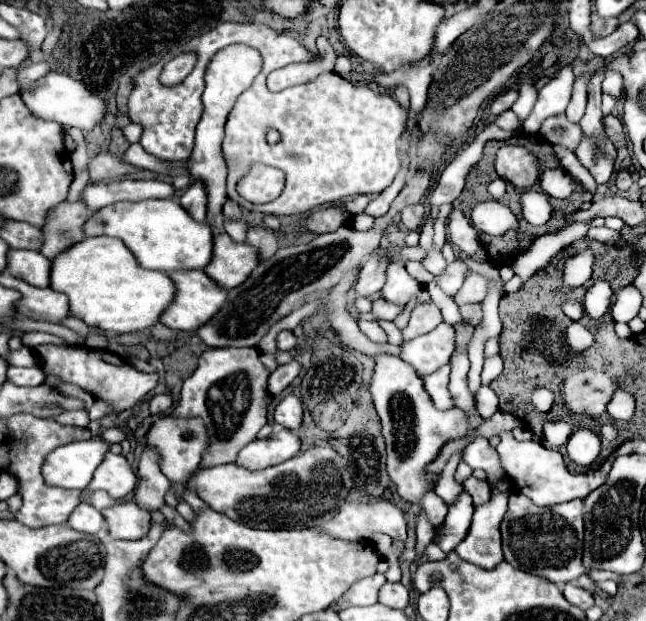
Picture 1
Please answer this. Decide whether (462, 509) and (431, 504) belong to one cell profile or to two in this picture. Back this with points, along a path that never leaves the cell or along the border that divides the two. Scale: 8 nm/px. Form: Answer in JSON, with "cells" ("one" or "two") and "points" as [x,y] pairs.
{"cells":"two","points":[[437,530],[439,526],[442,525],[442,523],[444,522],[444,519],[446,518],[449,508]]}

